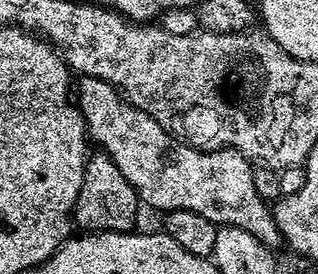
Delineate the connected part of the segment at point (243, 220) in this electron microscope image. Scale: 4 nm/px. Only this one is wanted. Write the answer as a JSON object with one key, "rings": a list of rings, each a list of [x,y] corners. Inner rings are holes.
{"rings":[[[82,77],[79,82],[76,85],[76,104],[82,112],[89,140],[93,144],[95,141],[98,144],[95,146],[108,154],[116,167],[120,167],[120,175],[124,175],[124,179],[128,179],[128,183],[138,192],[138,200],[143,206],[151,205],[154,209],[162,209],[161,211],[196,211],[196,215],[212,219],[212,223],[219,227],[231,225],[240,227],[240,231],[248,231],[248,235],[260,239],[260,243],[264,243],[272,251],[277,250],[281,241],[283,244],[284,235],[276,227],[271,206],[262,201],[260,195],[256,195],[255,166],[243,153],[237,153],[235,149],[193,149],[191,145],[184,145],[172,134],[166,133],[164,127],[160,127],[160,123],[152,119],[152,115],[137,109],[108,83],[95,77]]]}

